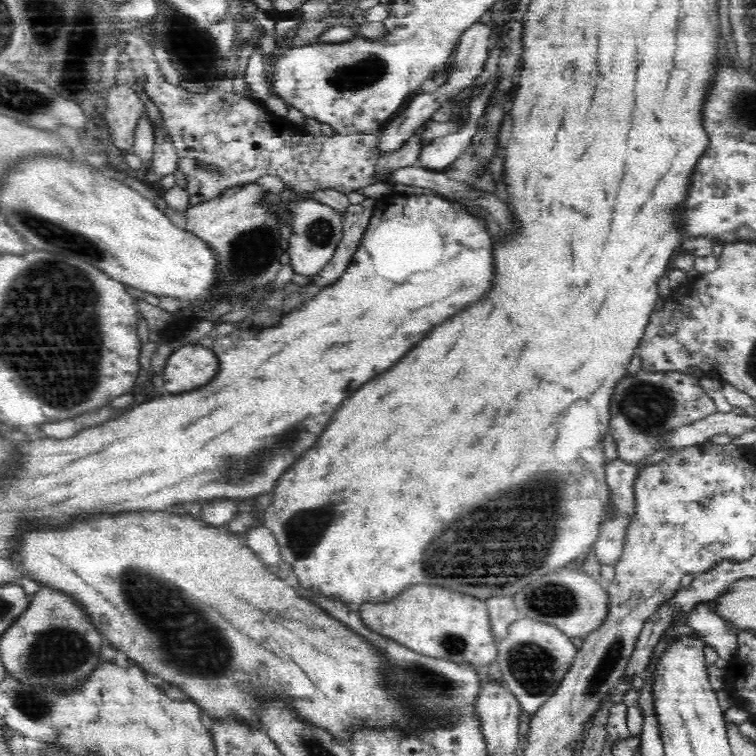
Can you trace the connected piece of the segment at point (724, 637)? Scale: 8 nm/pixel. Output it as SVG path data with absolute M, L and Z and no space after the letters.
M706 601L699 602L688 613L686 624L701 634L705 644L712 646L722 659L730 661L737 654L738 631L724 626L724 619L714 614Z

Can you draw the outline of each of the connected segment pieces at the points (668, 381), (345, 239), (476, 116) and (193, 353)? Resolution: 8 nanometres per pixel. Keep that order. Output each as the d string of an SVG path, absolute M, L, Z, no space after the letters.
M640 370L633 376L626 375L619 384L610 401L608 432L618 445L618 459L640 466L640 470L644 467L640 462L661 448L670 430L695 424L717 412L714 400L701 388L700 379L684 373Z
M366 197L360 204L348 206L343 215L343 236L334 256L318 274L310 275L314 276L316 284L332 284L344 274L356 254L356 249L360 246L375 206L376 199L370 197Z
M496 77L483 85L480 94L471 97L468 106L469 118L465 123L461 123L457 132L435 138L420 150L418 158L420 166L441 172L460 158L460 154L470 146L472 138L478 130L480 118L484 116L484 110L488 106L488 98L494 88L496 88Z
M196 344L181 346L169 355L162 370L162 392L178 395L204 387L217 372L216 356L212 349Z

